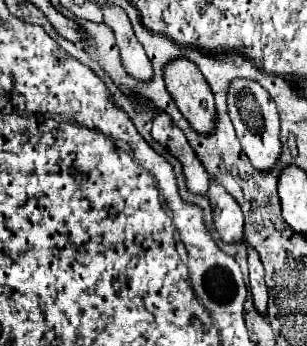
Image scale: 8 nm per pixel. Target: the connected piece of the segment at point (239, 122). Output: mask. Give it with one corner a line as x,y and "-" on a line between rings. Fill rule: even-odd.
238,78
228,88
228,114
232,118
236,136
240,138
242,150
250,158
250,164
260,172
272,170
280,158
280,118
270,94
258,82

